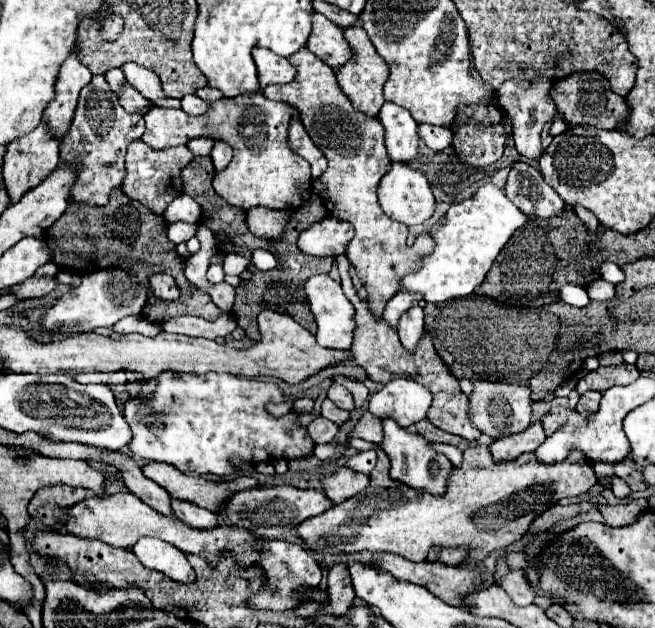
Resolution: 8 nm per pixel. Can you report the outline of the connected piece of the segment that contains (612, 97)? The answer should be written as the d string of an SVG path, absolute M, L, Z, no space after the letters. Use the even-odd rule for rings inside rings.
M577 73L557 81L551 89L551 99L555 101L559 117L571 127L593 125L599 129L617 129L629 113L625 99L609 89L609 81L601 73Z

